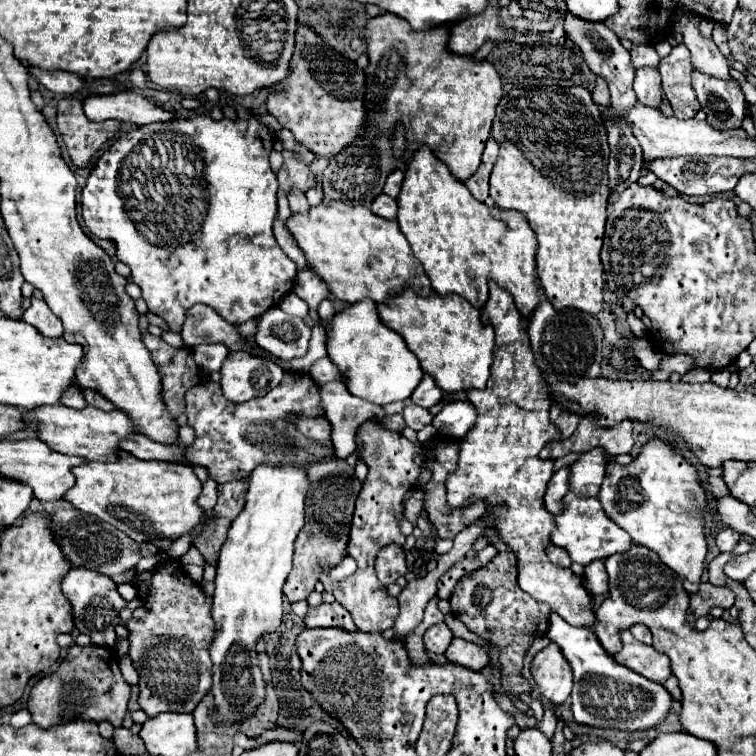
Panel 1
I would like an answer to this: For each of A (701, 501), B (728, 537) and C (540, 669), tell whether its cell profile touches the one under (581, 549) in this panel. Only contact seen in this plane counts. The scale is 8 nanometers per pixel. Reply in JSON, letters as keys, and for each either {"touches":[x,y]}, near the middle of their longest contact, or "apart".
{"A":{"touches":[612,521]},"B":"apart","C":"apart"}

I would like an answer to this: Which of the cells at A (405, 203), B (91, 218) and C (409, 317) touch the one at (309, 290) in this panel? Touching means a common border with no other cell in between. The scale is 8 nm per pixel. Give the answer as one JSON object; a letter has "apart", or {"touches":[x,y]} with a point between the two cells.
{"A":"apart","B":{"touches":[294,281]},"C":"apart"}

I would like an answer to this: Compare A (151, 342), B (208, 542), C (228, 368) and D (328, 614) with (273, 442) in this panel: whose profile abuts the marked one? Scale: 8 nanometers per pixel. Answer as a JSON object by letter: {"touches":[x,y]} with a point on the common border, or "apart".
{"A":{"touches":[187,391]},"B":{"touches":[232,481]},"C":{"touches":[250,399]},"D":"apart"}

